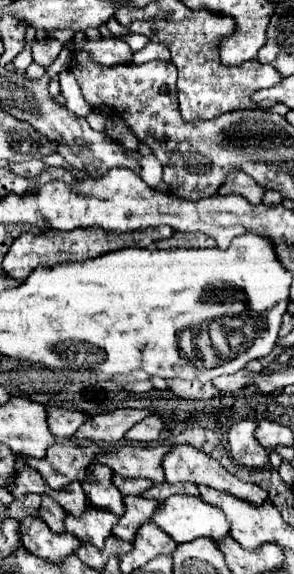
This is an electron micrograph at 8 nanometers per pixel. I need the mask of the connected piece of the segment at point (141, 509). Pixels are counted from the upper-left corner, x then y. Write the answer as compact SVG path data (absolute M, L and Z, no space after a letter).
M125 496L127 512L119 518L117 526L113 528L113 534L125 542L133 542L137 528L151 520L157 506L159 506L157 500L147 500L143 496Z

